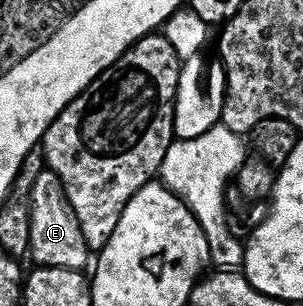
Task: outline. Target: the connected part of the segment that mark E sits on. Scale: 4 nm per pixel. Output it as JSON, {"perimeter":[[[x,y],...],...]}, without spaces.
{"perimeter":[[[50,170],[37,171],[33,176],[36,177],[30,180],[30,256],[36,259],[37,265],[45,268],[87,269],[90,249],[86,238],[82,238],[78,218],[72,213],[63,182]]]}

